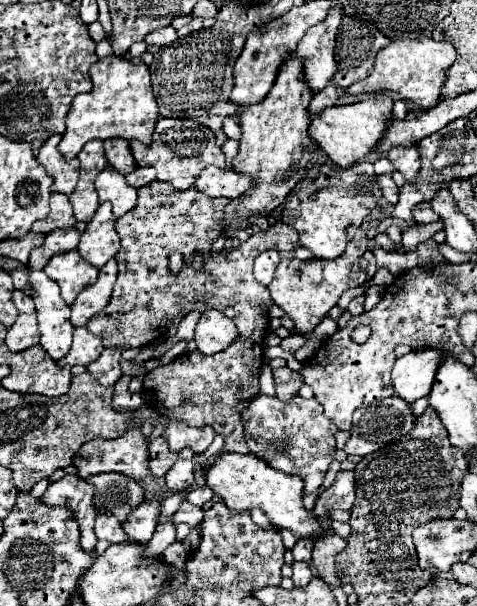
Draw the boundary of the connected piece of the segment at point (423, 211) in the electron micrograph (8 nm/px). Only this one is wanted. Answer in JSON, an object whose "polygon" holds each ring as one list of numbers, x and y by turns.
{"polygon":[[429,202,417,204,417,206,413,208,413,218,415,218,417,224,431,224,431,222,437,222,437,220,439,220,437,214,431,210]]}

